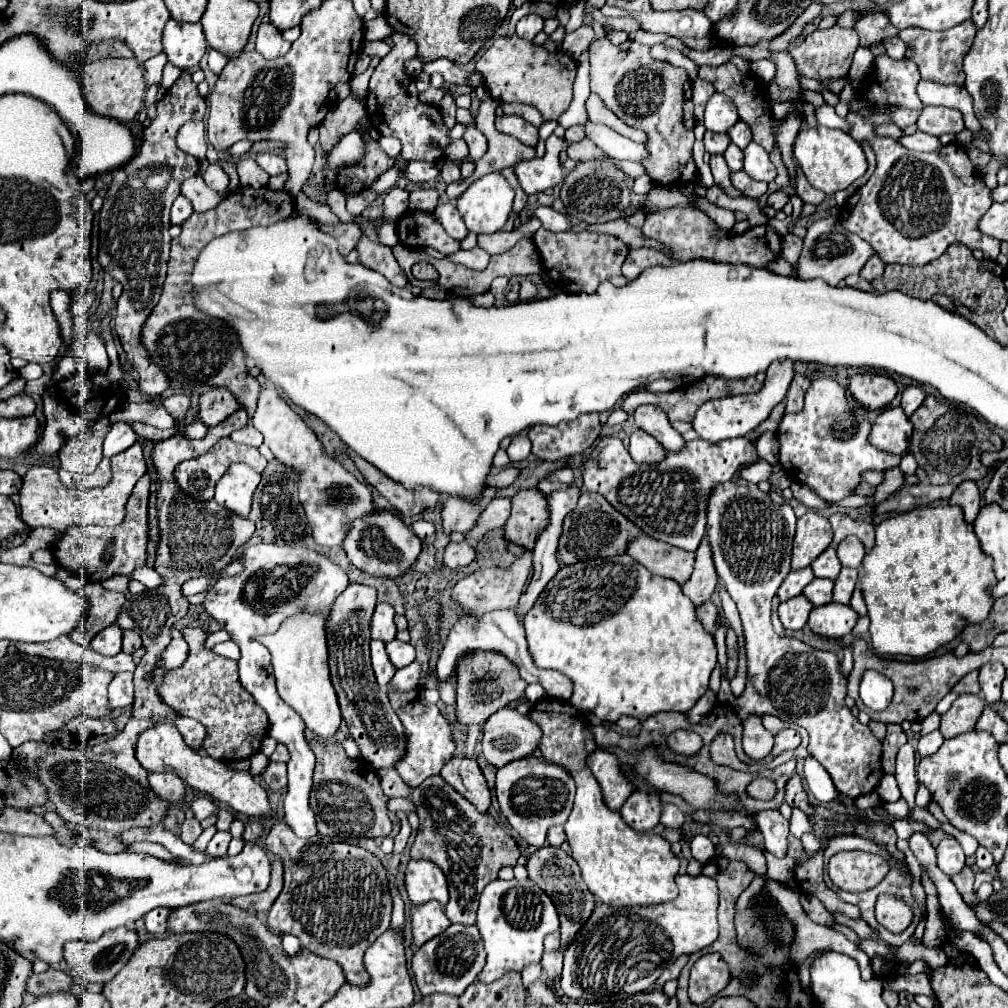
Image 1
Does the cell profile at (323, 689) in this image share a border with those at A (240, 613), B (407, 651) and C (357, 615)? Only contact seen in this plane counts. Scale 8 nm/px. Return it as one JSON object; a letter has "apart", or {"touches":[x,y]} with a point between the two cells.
{"A":{"touches":[272,663]},"B":"apart","C":{"touches":[329,669]}}

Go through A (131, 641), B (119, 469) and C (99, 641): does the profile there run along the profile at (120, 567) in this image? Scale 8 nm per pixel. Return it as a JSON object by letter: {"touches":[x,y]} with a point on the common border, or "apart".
{"A":"apart","B":{"touches":[108,525]},"C":"apart"}

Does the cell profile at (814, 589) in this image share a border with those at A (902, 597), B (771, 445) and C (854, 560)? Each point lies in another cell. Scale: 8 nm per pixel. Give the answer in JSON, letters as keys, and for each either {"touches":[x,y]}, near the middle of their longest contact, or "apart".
{"A":"apart","B":"apart","C":"apart"}

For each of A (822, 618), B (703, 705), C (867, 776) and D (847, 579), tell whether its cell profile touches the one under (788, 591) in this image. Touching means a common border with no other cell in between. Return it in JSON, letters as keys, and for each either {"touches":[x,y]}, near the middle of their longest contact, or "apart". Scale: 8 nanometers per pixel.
{"A":"apart","B":"apart","C":{"touches":[782,582]},"D":"apart"}

